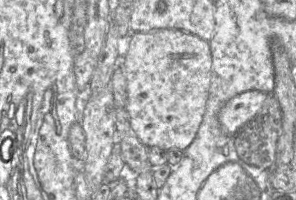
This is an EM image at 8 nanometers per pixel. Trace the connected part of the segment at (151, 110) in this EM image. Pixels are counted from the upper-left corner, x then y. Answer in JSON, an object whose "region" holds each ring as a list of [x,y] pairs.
{"region":[[[160,28],[130,35],[128,51],[123,59],[127,81],[126,111],[133,134],[147,148],[184,151],[194,140],[206,109],[211,81],[212,57],[209,41],[178,29]]]}

